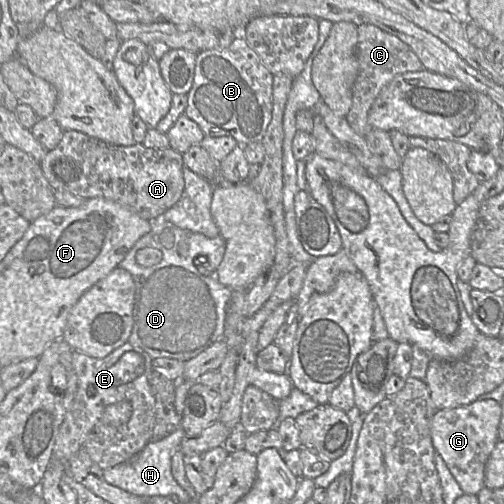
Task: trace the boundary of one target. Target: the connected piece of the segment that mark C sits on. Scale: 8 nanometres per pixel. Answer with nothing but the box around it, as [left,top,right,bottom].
[345,24,424,137]

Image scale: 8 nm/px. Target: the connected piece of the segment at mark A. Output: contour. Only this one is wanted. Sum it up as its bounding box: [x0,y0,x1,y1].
[39,131,185,219]

